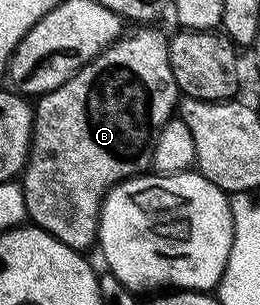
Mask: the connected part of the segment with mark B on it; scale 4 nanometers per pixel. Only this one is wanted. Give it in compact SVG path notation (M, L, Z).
M138 28L135 34L127 33L118 39L113 46L96 55L84 68L80 68L60 88L41 95L34 106L34 131L30 141L30 155L26 161L26 169L20 175L20 185L24 192L24 204L26 205L27 219L33 225L39 226L44 232L48 232L60 244L68 244L68 248L79 252L86 252L98 240L98 217L102 214L102 201L106 199L106 193L114 186L119 186L128 178L137 178L149 171L154 164L154 145L158 139L158 133L164 128L164 124L175 117L180 106L180 91L176 84L176 76L172 76L172 64L168 49L168 38L164 33L154 30L158 28Z

